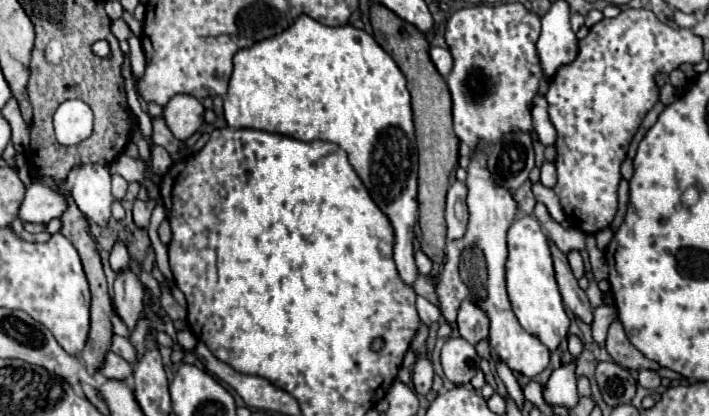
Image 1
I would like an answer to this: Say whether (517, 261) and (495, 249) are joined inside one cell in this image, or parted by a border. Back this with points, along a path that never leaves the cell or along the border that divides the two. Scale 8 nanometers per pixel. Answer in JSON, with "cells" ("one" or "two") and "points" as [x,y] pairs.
{"cells":"two","points":[[519,216],[512,222],[507,233],[507,293],[512,310],[522,328],[539,338]]}

